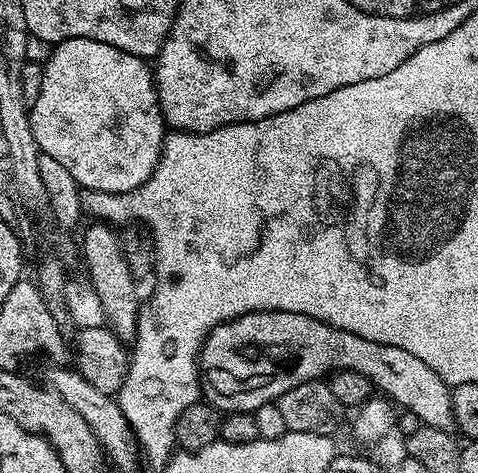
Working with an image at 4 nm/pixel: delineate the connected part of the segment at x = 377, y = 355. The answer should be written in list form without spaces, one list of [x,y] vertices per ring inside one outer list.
[[[250,312],[224,324],[218,324],[205,338],[199,351],[199,387],[201,396],[208,404],[219,409],[220,413],[250,412],[277,402],[285,390],[301,386],[305,382],[323,380],[332,372],[352,372],[361,374],[369,381],[376,393],[384,392],[391,400],[396,400],[411,416],[419,419],[420,425],[429,428],[454,429],[455,420],[451,409],[451,388],[426,362],[401,350],[401,346],[389,346],[381,342],[369,342],[349,330],[329,326],[312,316],[300,312]]]

